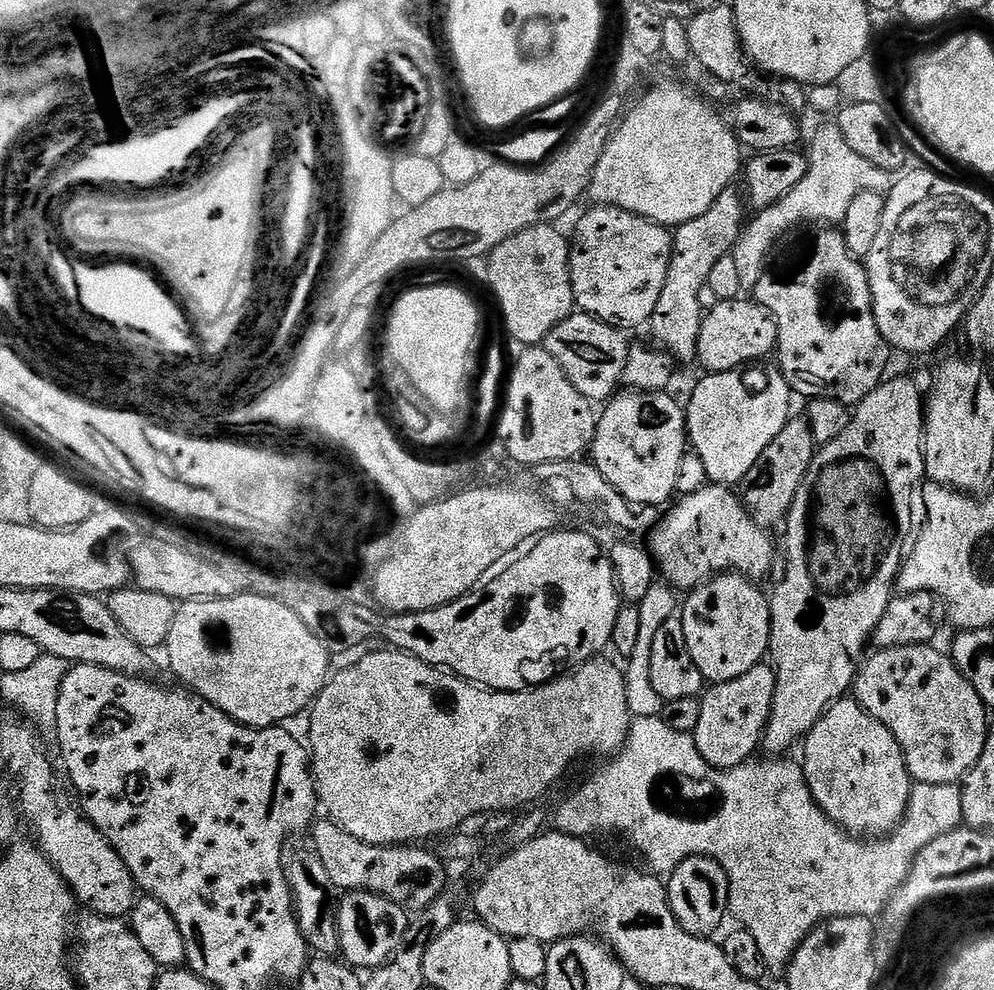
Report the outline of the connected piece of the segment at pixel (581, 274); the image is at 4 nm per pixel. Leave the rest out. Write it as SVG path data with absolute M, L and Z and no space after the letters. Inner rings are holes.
M596 204L581 218L576 224L576 237L573 235L570 240L570 251L568 261L570 262L570 278L572 279L572 289L576 299L576 308L579 311L587 312L590 316L596 316L602 322L621 330L636 328L647 325L654 314L654 306L658 306L658 298L662 294L662 285L666 282L666 270L670 270L670 258L672 257L672 237L673 233L662 224L656 224L653 220L642 218L633 212L627 212L621 208L616 208L612 204Z

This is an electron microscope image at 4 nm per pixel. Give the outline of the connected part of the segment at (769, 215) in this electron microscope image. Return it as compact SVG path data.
M835 122L824 124L812 136L812 149L807 149L808 173L790 194L786 194L778 202L759 209L756 217L745 223L738 242L732 247L738 275L745 290L755 290L758 282L764 277L769 267L768 255L772 247L787 234L791 228L799 224L808 224L811 220L829 220L829 225L839 225L846 218L846 210L850 210L850 202L863 192L883 192L887 194L894 183L893 173L874 166L866 158L861 158L842 138L842 130Z

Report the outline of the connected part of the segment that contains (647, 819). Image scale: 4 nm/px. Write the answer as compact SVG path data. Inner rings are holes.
M659 716L635 718L632 721L632 729L628 732L628 741L625 742L624 747L605 763L609 764L597 776L590 777L557 810L556 824L554 824L555 831L565 832L567 836L579 836L581 838L592 838L595 832L613 832L614 835L621 836L626 843L633 844L644 855L645 862L649 864L645 865L656 874L670 874L681 862L691 856L709 856L714 862L718 862L718 866L722 866L722 870L726 870L726 878L728 879L728 910L731 919L736 919L736 924L741 929L749 931L757 939L759 953L764 959L768 970L774 970L774 968L784 970L787 969L788 963L792 961L792 955L796 953L800 943L811 934L817 925L823 924L824 921L833 920L836 916L879 917L884 909L888 907L888 901L891 900L892 895L900 889L902 882L907 878L908 871L918 858L918 854L926 846L930 846L930 842L934 842L934 838L938 838L942 834L946 834L950 830L954 830L964 824L962 794L957 785L913 783L912 800L908 803L903 820L900 821L900 824L892 832L889 832L883 838L857 838L853 833L846 832L840 825L835 824L816 804L810 786L806 782L806 774L803 767L797 761L795 764L792 760L784 760L788 758L764 759L768 760L753 758L747 764L739 764L733 768L718 768L718 774L720 774L718 776L718 786L720 786L720 790L714 790L714 796L712 796L712 788L698 788L698 784L694 784L694 776L698 776L698 772L702 774L702 770L710 770L710 765L706 762L706 758L702 758L702 754L698 754L695 735L691 732L673 730L670 726L666 726L666 722L662 722Z

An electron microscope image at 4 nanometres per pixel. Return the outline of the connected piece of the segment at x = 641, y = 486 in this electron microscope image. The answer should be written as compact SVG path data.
M621 391L603 405L596 421L590 460L633 506L664 506L677 495L678 466L686 451L686 412L681 401L668 395L672 394Z

